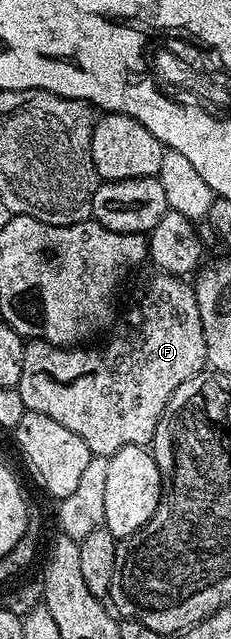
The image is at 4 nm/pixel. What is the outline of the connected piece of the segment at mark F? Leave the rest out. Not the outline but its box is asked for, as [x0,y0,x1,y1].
[16,272,208,458]

